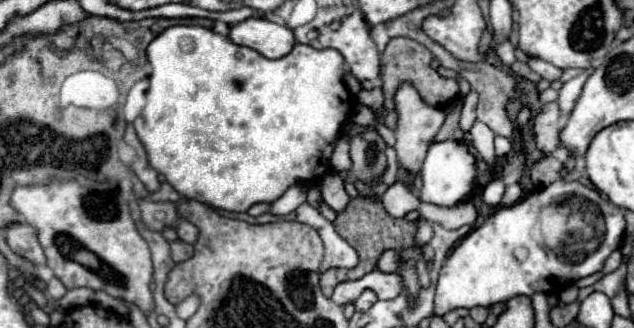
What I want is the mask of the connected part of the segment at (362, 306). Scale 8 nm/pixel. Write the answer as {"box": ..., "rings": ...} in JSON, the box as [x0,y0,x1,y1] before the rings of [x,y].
{"box":[354,290,378,312],"rings":[[[364,290],[364,292],[360,294],[360,298],[354,302],[354,308],[356,308],[356,312],[366,312],[376,300],[378,300],[378,298],[376,298],[376,294],[374,294],[372,290]]]}

